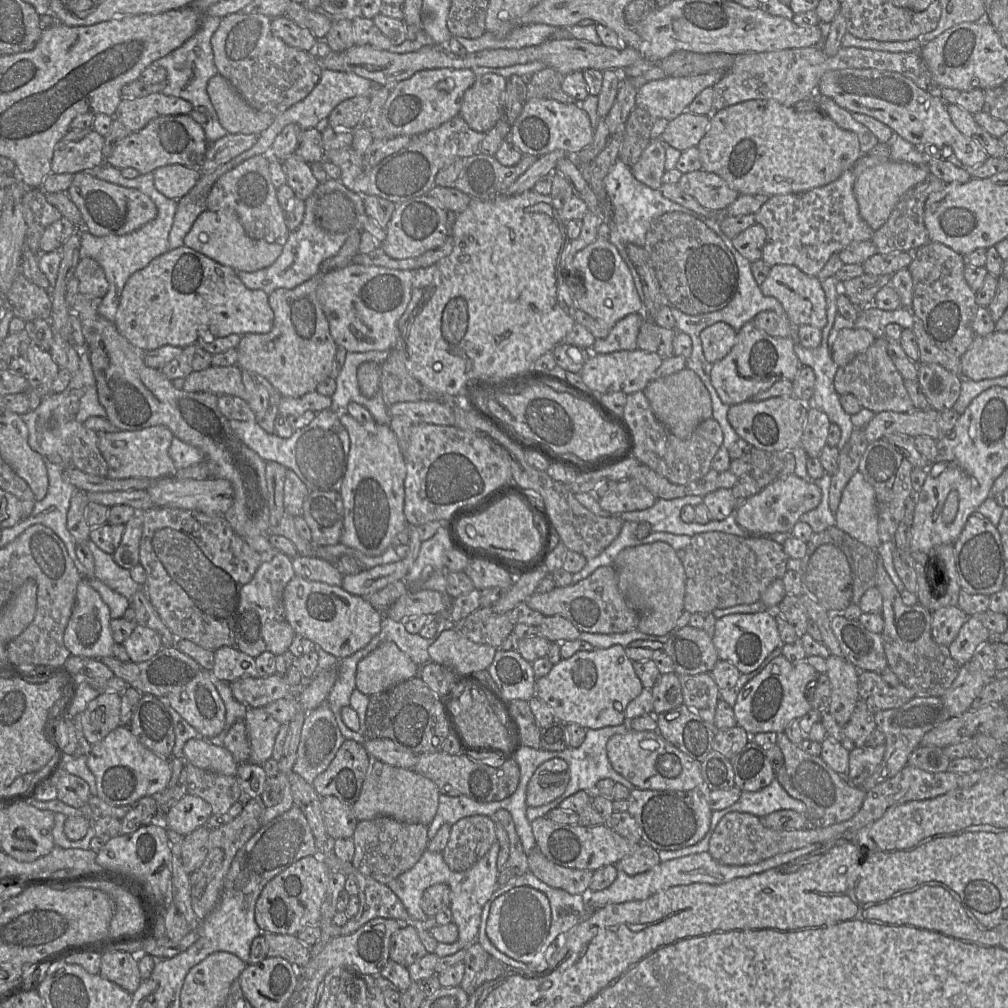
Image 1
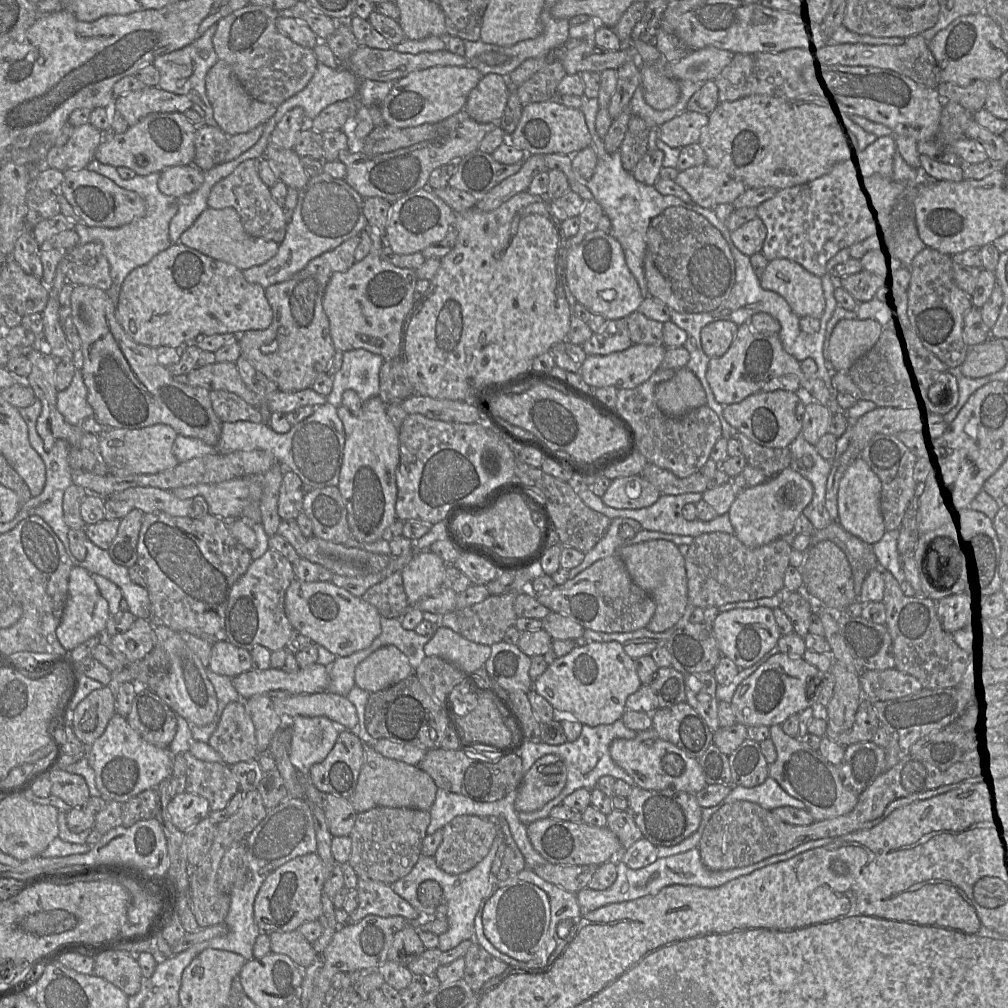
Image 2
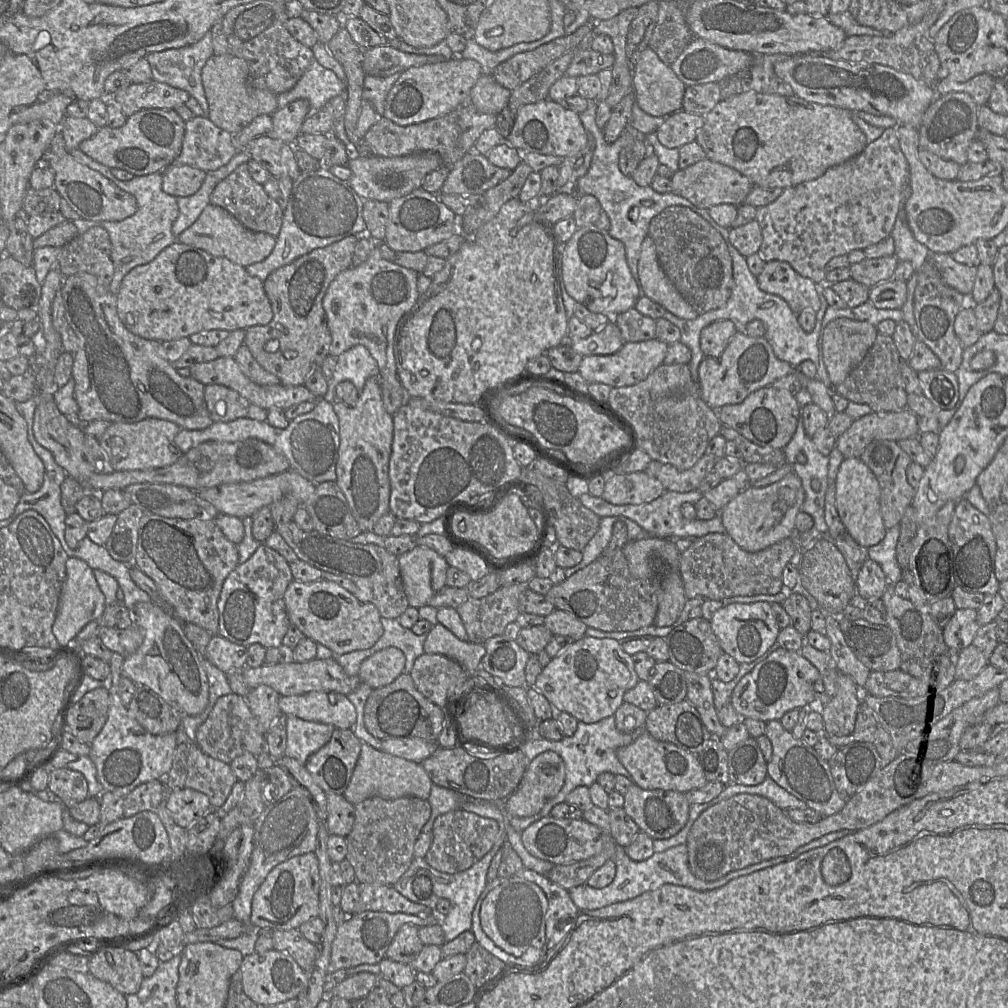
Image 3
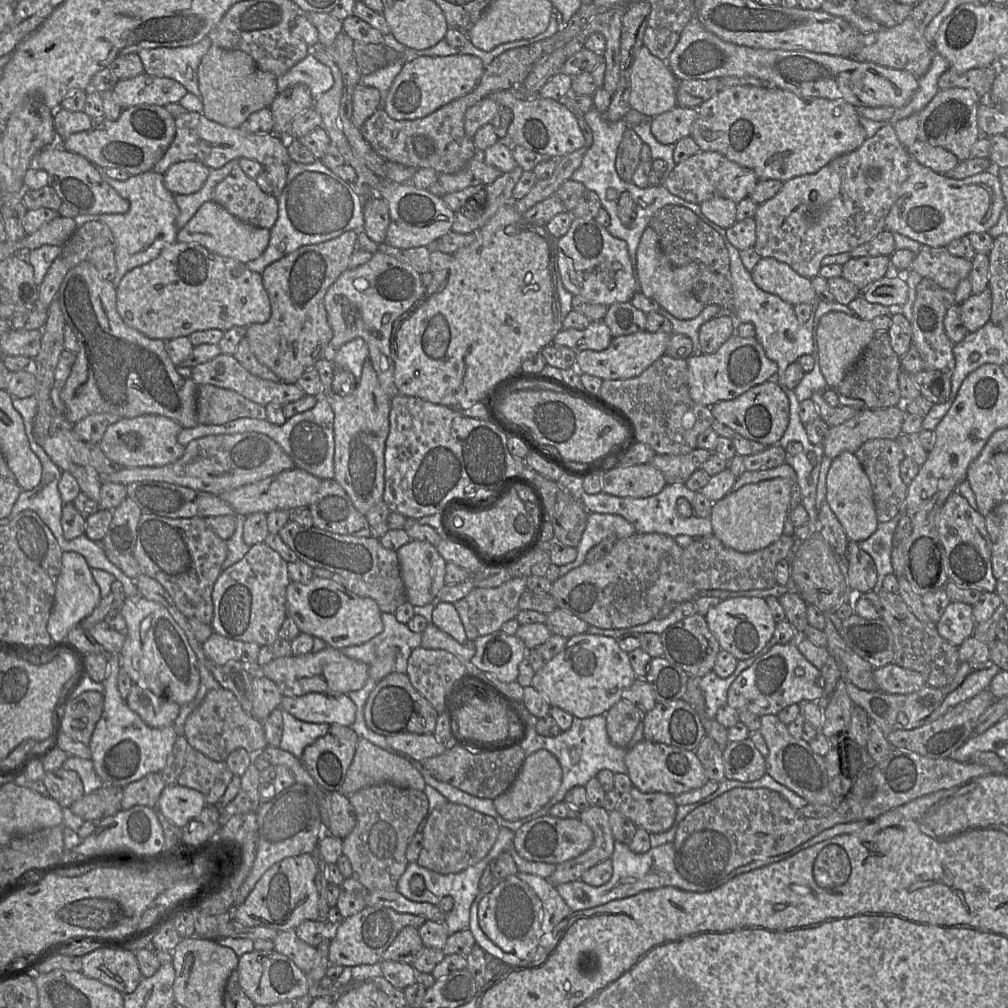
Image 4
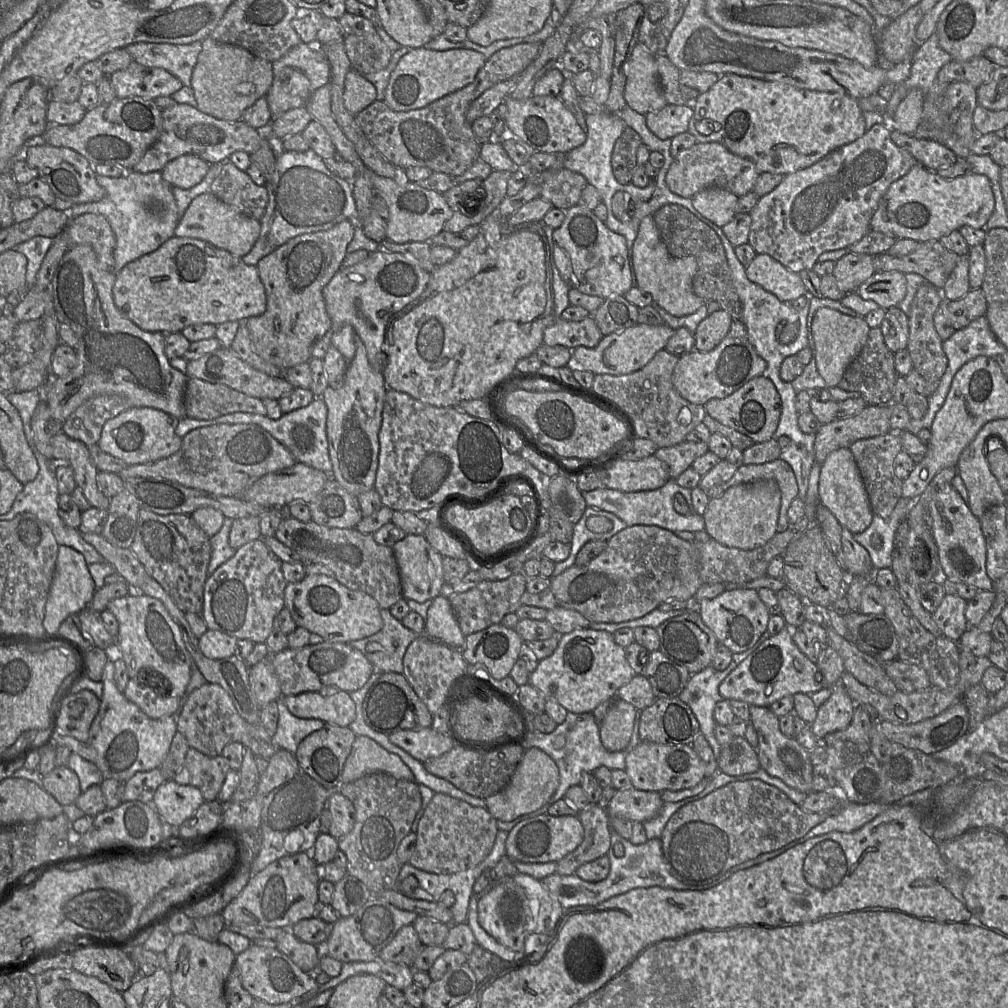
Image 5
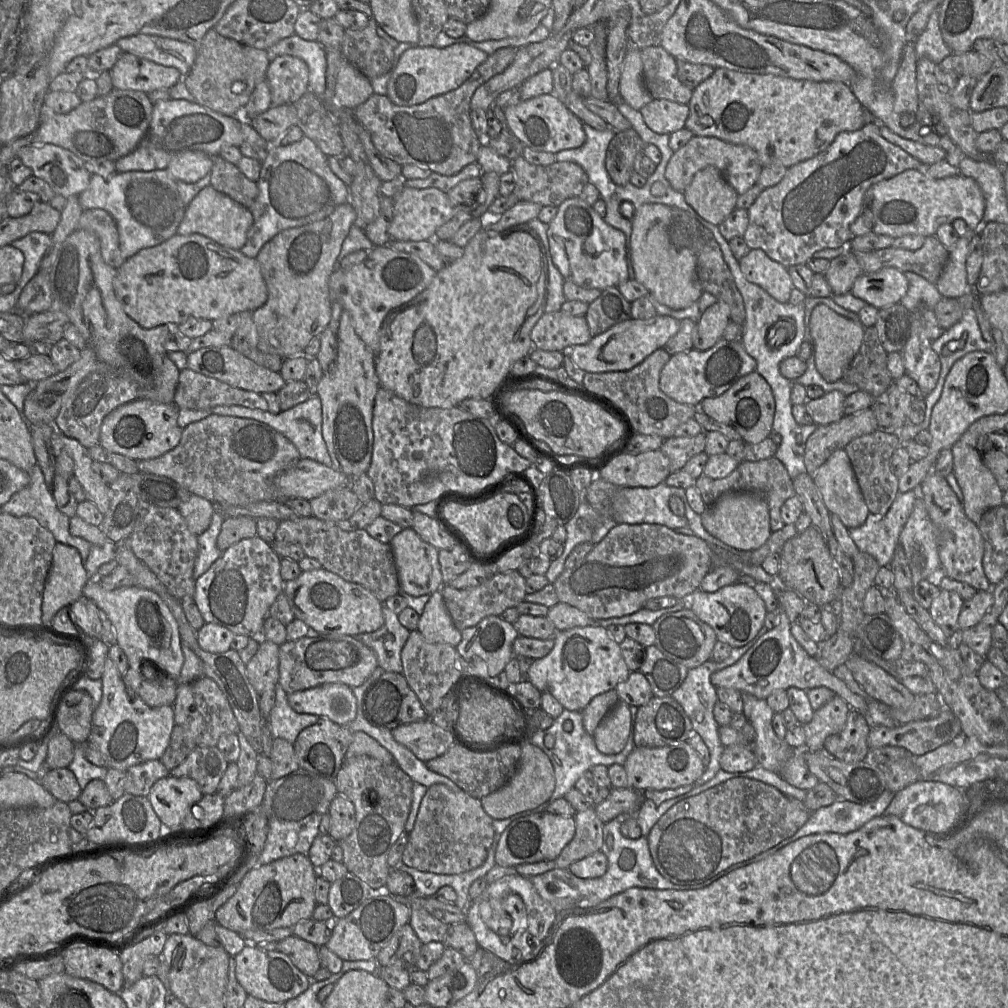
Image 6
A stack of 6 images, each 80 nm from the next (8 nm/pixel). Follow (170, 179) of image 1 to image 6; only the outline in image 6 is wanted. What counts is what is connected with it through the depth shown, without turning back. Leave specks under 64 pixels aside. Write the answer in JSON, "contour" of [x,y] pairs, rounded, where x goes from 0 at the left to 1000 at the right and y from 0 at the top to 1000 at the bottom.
{"contour":[[[185,150],[175,155],[166,165],[174,179],[193,182],[209,171],[212,157],[199,150]]]}

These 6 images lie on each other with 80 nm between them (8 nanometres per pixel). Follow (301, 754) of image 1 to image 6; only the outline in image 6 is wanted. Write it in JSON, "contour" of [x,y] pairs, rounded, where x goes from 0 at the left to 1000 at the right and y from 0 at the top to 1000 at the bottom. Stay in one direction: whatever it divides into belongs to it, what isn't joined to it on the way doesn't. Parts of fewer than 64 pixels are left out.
{"contour":[[[276,678],[273,681],[274,694],[269,704],[265,719],[271,732],[281,732],[292,739],[297,727],[315,716],[312,708],[293,706],[286,697],[286,688]]]}

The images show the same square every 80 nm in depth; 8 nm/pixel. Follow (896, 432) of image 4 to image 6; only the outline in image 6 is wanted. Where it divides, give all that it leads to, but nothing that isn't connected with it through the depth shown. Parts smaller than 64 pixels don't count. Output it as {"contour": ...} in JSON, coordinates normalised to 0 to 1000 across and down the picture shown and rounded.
{"contour":[[[864,404],[844,412],[837,412],[831,418],[812,422],[798,441],[798,459],[805,472],[831,445],[837,445],[846,436],[866,430],[872,426],[871,418]]]}

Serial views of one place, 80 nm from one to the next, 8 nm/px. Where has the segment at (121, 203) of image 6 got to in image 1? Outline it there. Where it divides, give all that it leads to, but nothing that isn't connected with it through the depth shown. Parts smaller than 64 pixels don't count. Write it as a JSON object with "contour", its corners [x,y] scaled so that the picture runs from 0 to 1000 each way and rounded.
{"contour":[[[106,162],[94,166],[89,171],[100,179],[116,183],[123,187],[138,188],[146,193],[156,205],[156,213],[152,218],[124,233],[96,235],[83,227],[82,224],[77,224],[77,226],[81,226],[79,229],[79,256],[90,256],[94,258],[103,268],[108,283],[106,292],[98,300],[97,311],[107,318],[114,320],[119,294],[128,275],[134,270],[144,266],[152,257],[169,248],[168,231],[176,208],[176,199],[164,195],[154,187],[152,172],[139,173],[135,177],[126,178],[121,175],[117,167]]]}

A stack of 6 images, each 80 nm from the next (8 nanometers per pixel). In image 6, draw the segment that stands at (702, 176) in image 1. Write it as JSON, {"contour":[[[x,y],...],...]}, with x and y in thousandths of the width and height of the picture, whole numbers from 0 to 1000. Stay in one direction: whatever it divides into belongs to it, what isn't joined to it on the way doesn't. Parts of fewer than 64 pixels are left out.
{"contour":[[[688,134],[678,146],[668,152],[661,165],[660,176],[670,188],[679,190],[688,174],[701,165],[712,167],[733,193],[752,183],[752,177],[758,166],[751,151],[741,144],[726,143],[711,136]]]}

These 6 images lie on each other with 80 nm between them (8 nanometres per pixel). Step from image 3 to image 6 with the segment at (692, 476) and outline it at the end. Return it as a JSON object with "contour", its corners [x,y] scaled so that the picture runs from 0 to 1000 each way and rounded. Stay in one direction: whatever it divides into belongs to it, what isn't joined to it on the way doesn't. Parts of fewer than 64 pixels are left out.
{"contour":[[[700,429],[688,434],[667,433],[659,437],[655,446],[665,457],[665,468],[675,467],[688,452],[698,448]]]}

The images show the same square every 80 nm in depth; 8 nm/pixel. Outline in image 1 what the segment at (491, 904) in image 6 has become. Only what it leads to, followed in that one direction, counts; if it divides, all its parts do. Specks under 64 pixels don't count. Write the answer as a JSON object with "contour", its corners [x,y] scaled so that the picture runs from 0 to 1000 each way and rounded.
{"contour":[[[524,864],[492,882],[481,896],[472,934],[506,962],[538,964],[551,958],[552,943],[559,940],[563,925],[577,914],[581,906],[581,887],[565,887],[546,880]]]}

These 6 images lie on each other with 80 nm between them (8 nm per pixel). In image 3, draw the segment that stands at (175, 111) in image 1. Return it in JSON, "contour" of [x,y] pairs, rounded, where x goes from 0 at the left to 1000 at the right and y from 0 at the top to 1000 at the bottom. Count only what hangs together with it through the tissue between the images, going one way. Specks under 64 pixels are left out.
{"contour":[[[150,79],[145,82],[131,82],[108,97],[127,117],[143,108],[173,109],[177,105],[184,104],[188,96],[183,89]]]}

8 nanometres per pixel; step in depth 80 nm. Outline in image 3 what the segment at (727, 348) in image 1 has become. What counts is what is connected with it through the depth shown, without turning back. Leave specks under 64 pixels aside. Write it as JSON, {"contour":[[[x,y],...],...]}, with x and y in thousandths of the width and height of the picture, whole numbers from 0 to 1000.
{"contour":[[[711,317],[695,327],[694,344],[700,354],[713,354],[733,324],[725,317]]]}

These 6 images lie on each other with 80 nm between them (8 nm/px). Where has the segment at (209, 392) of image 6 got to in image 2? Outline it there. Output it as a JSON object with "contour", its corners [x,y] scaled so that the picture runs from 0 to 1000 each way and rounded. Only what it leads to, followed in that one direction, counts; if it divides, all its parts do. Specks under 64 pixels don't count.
{"contour":[[[211,387],[208,388],[207,393],[211,407],[220,420],[235,418],[261,419],[257,407],[232,390],[222,387]]]}

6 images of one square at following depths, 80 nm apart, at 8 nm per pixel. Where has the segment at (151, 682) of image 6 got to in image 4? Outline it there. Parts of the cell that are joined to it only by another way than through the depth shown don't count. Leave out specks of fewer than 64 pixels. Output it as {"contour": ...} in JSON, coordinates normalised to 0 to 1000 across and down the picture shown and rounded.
{"contour":[[[133,678],[124,695],[127,701],[151,722],[172,720],[179,705],[176,697],[162,694],[148,684]]]}

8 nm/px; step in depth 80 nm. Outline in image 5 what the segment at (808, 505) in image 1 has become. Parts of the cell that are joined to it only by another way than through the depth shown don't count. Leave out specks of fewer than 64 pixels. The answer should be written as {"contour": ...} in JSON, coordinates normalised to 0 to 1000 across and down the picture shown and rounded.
{"contour":[[[755,476],[723,484],[712,494],[704,495],[697,511],[699,526],[714,540],[734,546],[759,541],[770,529],[775,502],[775,486],[769,476]]]}

